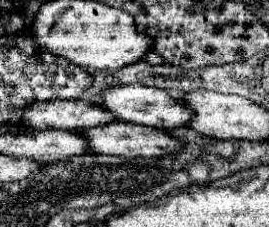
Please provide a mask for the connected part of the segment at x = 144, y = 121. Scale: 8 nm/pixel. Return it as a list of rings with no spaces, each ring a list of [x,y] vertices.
[[[118,85],[110,87],[102,95],[102,109],[112,113],[118,121],[128,121],[128,123],[138,123],[138,125],[148,125],[148,127],[182,127],[190,121],[192,111],[184,107],[184,103],[172,95],[168,95],[162,89],[154,87],[144,87],[144,85]]]

